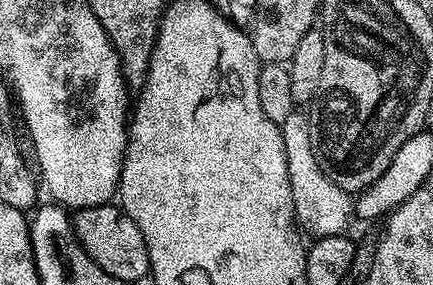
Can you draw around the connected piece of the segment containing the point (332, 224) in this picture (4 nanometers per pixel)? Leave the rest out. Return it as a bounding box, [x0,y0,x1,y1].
[280,109,352,236]

